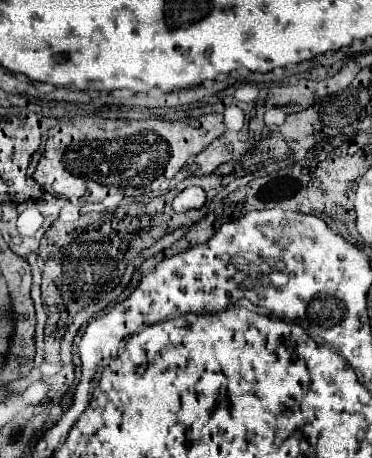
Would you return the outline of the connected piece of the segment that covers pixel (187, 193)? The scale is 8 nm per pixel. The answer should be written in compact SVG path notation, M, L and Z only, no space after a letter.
M197 186L185 188L181 194L173 198L173 210L175 212L187 212L187 210L201 210L205 206L205 192Z

